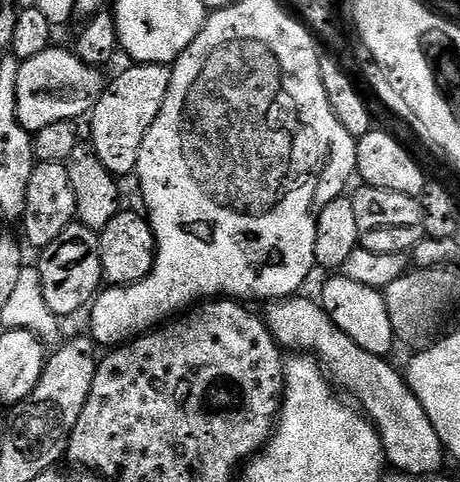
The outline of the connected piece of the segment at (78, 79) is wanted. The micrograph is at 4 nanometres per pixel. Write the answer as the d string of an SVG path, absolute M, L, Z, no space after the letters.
M51 47L36 55L36 59L28 59L18 66L16 99L22 106L18 121L31 135L39 133L48 123L77 122L78 117L85 118L88 113L86 97L101 95L106 89L107 78L98 77L94 81L95 66L84 64L69 48L66 49Z

